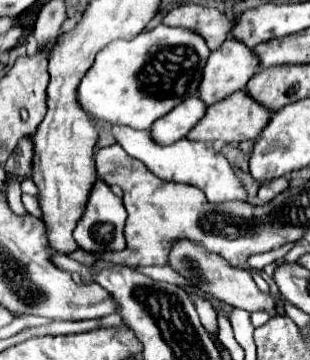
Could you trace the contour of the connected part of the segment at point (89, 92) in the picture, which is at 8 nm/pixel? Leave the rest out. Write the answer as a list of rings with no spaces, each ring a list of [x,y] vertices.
[[[158,25],[132,39],[118,39],[106,45],[78,87],[78,101],[94,121],[148,129],[178,103],[198,93],[200,65],[204,69],[210,49],[202,35],[184,29]]]

